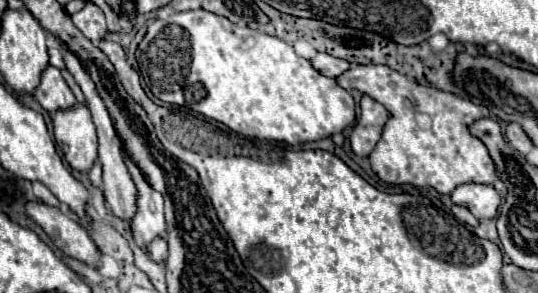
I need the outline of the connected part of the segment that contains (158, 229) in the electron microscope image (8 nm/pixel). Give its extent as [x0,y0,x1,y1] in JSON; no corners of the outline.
[125,156,165,244]

